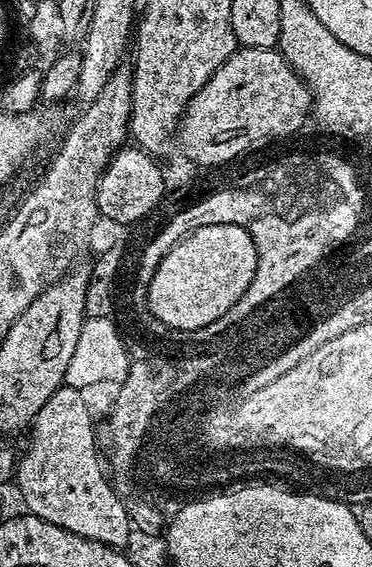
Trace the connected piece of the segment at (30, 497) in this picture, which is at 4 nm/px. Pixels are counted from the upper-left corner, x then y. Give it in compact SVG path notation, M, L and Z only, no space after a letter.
M63 386L52 394L52 398L48 398L48 402L44 402L44 406L40 406L40 414L36 414L28 432L30 445L16 464L16 481L29 515L44 518L44 522L52 522L52 526L60 526L69 533L121 549L126 546L132 529L128 504L113 491L111 481L105 475L102 477L98 444L94 441L94 420L90 417L90 404L86 396L87 393L81 388Z

